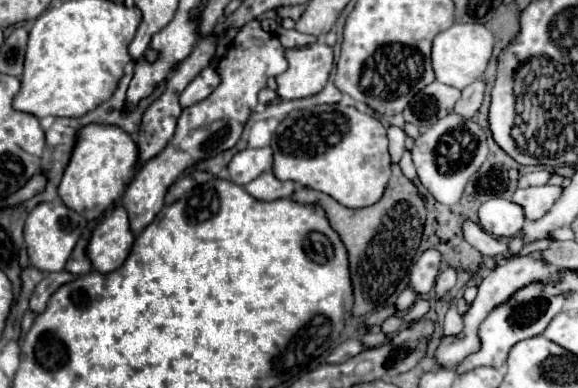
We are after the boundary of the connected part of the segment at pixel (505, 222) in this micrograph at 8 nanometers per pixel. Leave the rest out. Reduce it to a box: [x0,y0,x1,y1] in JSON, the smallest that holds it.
[479,199,525,239]

